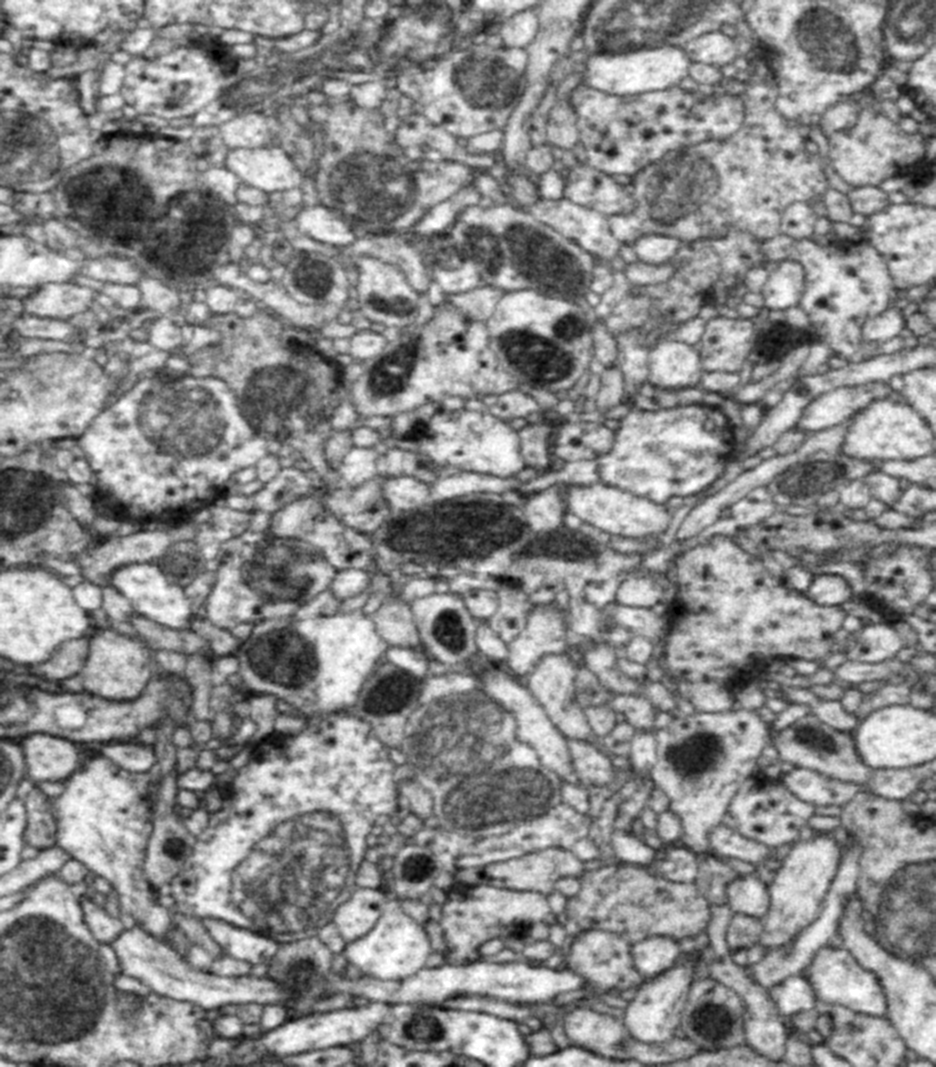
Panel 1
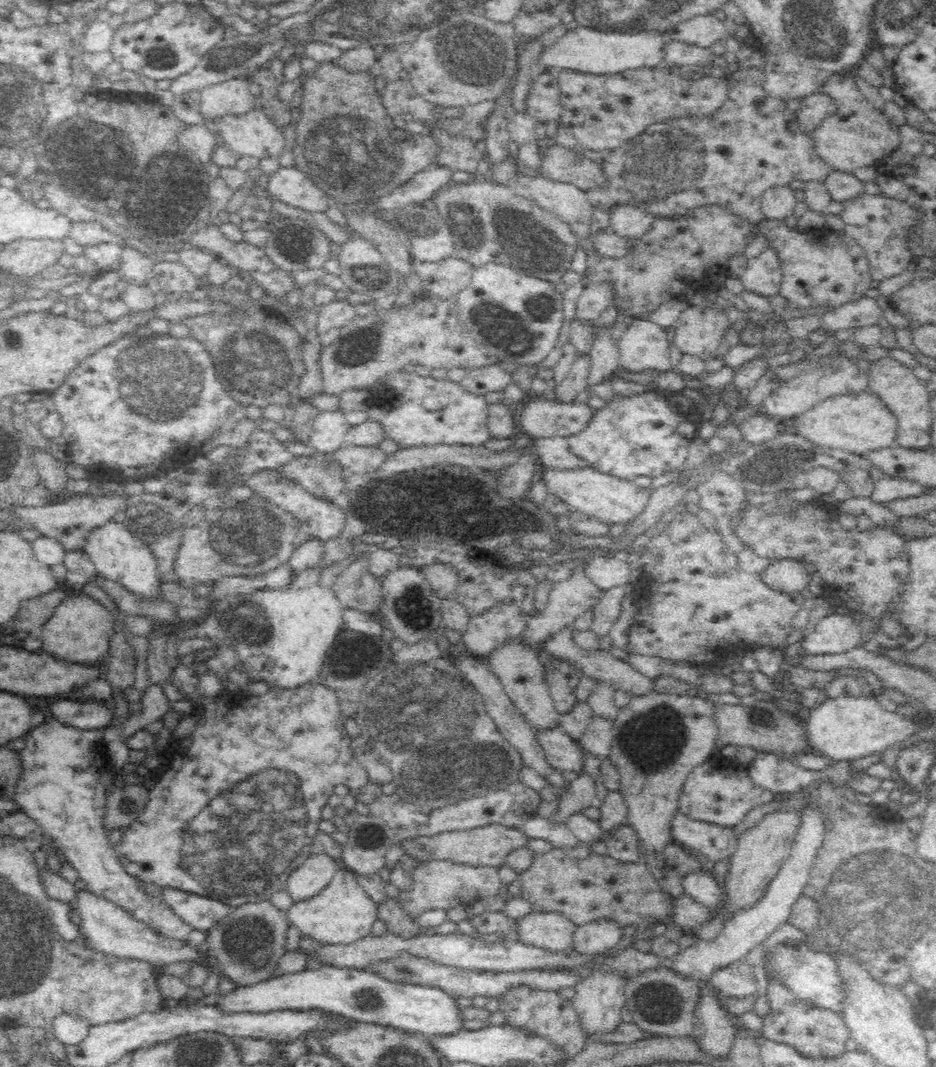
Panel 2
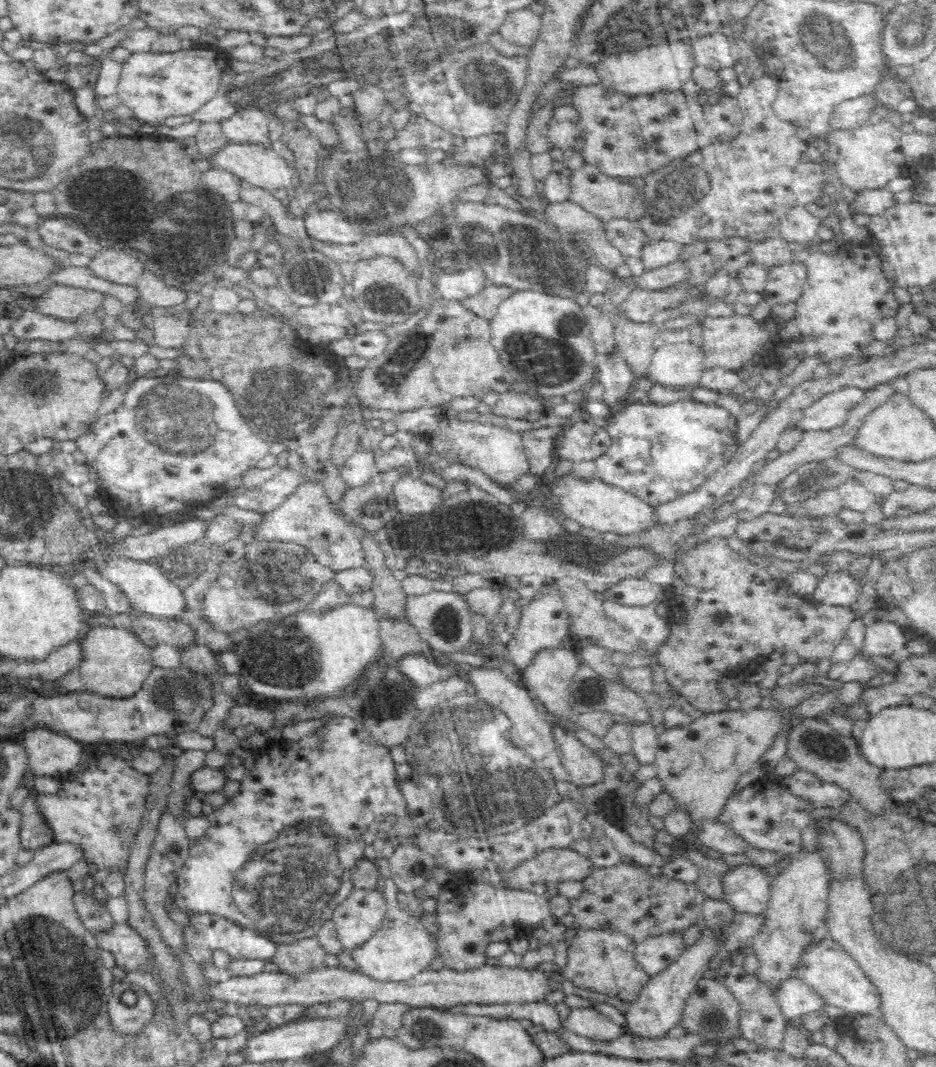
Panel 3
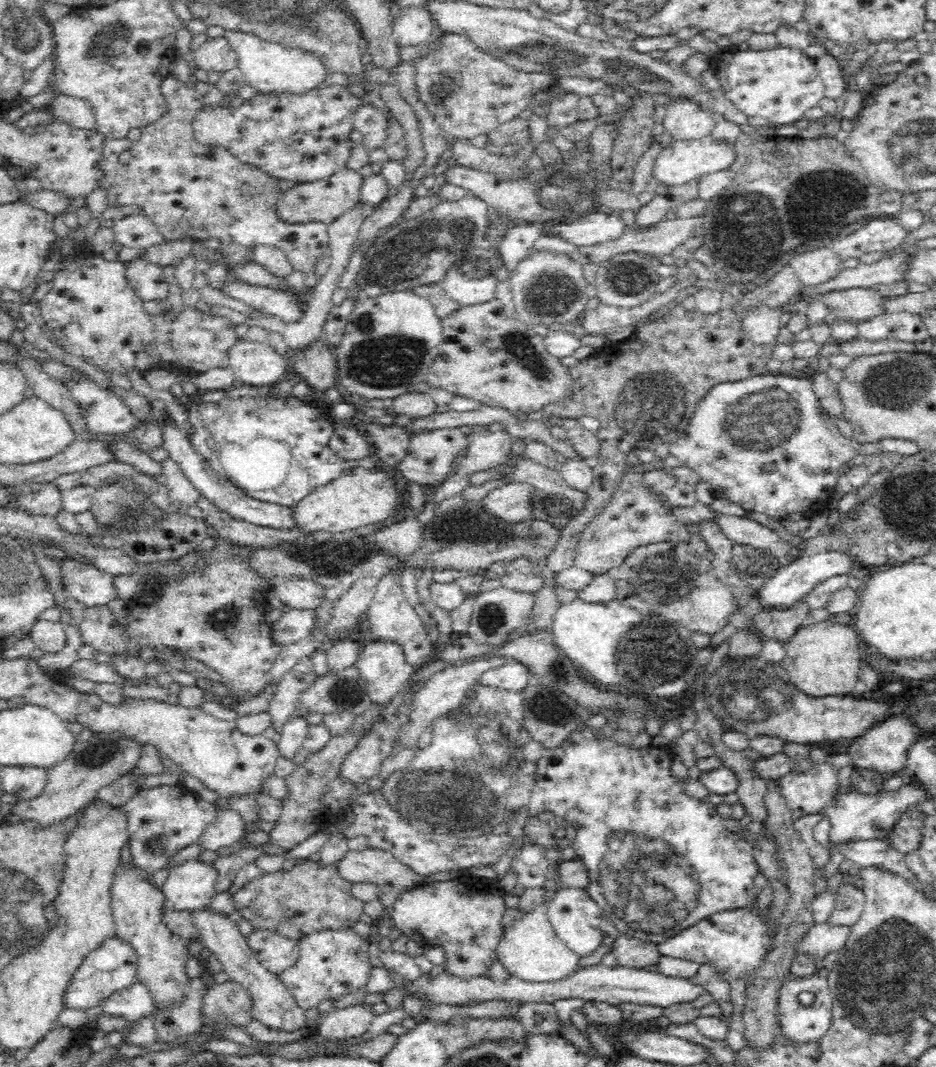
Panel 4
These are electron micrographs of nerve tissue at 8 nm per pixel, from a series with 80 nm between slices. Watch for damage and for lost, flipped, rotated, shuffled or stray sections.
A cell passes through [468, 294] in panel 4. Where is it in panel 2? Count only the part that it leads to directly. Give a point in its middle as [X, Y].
[431, 249]

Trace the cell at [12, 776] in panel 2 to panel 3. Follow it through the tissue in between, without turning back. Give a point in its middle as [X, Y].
[35, 832]

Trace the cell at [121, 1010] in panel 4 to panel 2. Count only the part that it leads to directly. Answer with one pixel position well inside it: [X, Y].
[736, 980]

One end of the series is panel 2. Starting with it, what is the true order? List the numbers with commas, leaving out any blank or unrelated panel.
2, 1, 3, 4

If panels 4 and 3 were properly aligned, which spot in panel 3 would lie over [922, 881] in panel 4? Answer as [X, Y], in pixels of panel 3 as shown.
[13, 881]

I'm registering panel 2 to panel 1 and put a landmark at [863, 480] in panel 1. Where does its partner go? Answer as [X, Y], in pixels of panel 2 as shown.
[832, 469]

